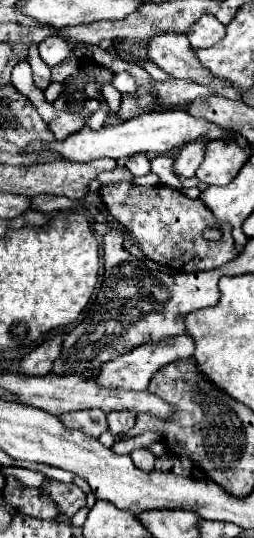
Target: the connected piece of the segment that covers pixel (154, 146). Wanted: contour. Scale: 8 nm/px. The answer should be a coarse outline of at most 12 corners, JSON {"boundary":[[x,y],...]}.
{"boundary":[[149,111],[51,145],[75,163],[165,153],[233,133],[187,111]]}

